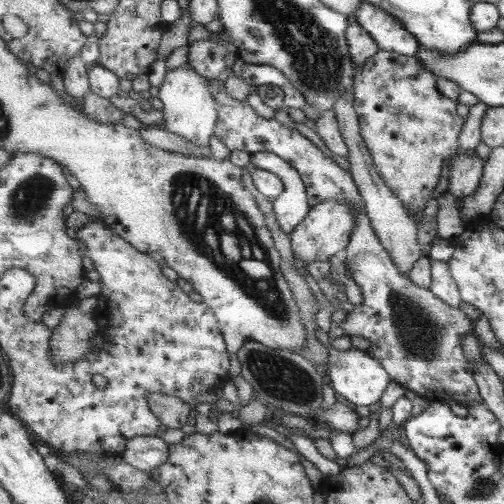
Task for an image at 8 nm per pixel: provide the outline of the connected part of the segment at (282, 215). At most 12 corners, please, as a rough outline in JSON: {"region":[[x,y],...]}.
{"region":[[279,155],[251,156],[257,169],[283,180],[273,201],[281,229],[289,236],[312,207],[306,182]]}

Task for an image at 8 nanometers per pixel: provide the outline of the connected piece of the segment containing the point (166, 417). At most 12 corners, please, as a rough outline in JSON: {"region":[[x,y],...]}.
{"region":[[149,394],[153,414],[168,428],[189,424],[194,404]]}

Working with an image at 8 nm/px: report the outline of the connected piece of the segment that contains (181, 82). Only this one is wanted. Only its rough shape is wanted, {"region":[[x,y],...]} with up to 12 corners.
{"region":[[185,64],[156,93],[165,129],[206,147],[219,104],[210,81]]}

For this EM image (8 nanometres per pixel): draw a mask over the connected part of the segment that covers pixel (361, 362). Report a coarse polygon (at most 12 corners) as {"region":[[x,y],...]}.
{"region":[[330,346],[332,387],[359,406],[377,404],[392,378],[366,350]]}

